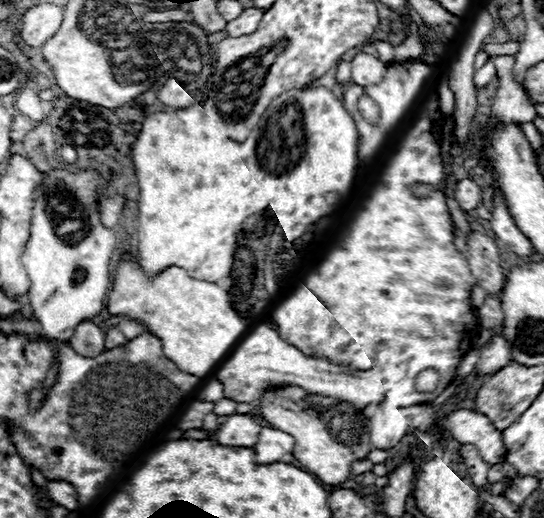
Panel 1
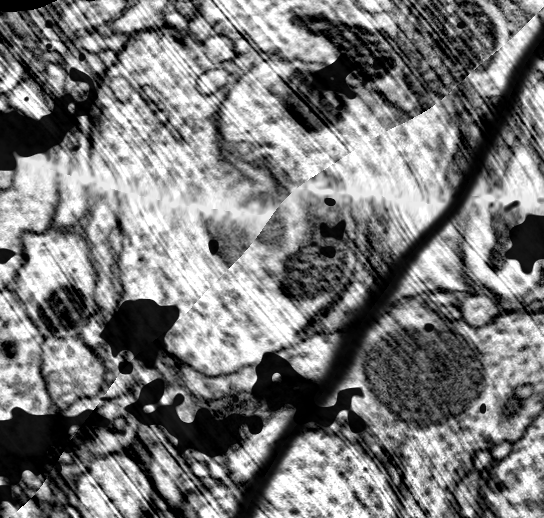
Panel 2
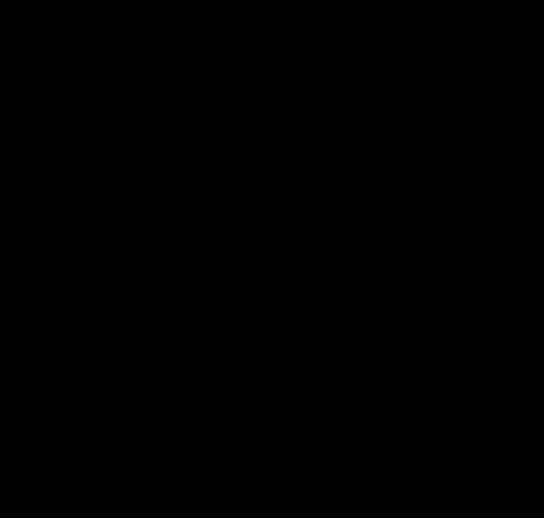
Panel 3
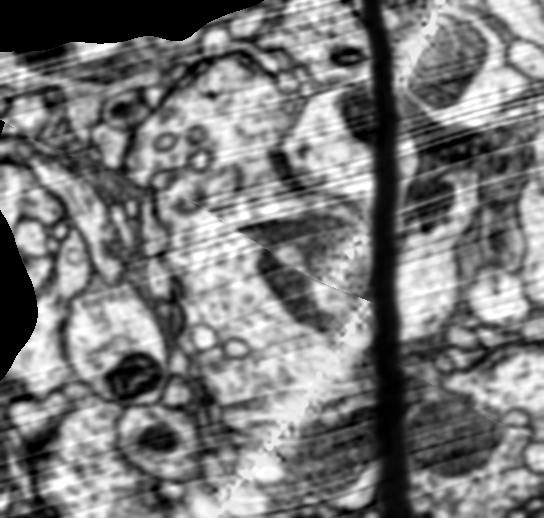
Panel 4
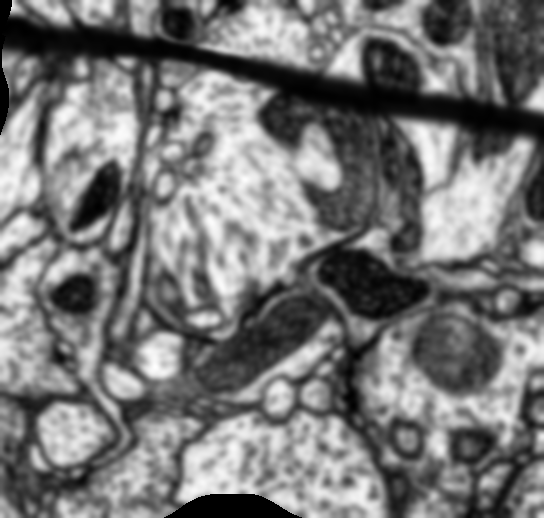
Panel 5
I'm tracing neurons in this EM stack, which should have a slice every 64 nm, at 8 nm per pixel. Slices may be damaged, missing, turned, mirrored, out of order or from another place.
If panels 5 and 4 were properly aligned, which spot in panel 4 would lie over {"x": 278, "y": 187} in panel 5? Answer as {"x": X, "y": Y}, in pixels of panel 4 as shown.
{"x": 300, "y": 334}

